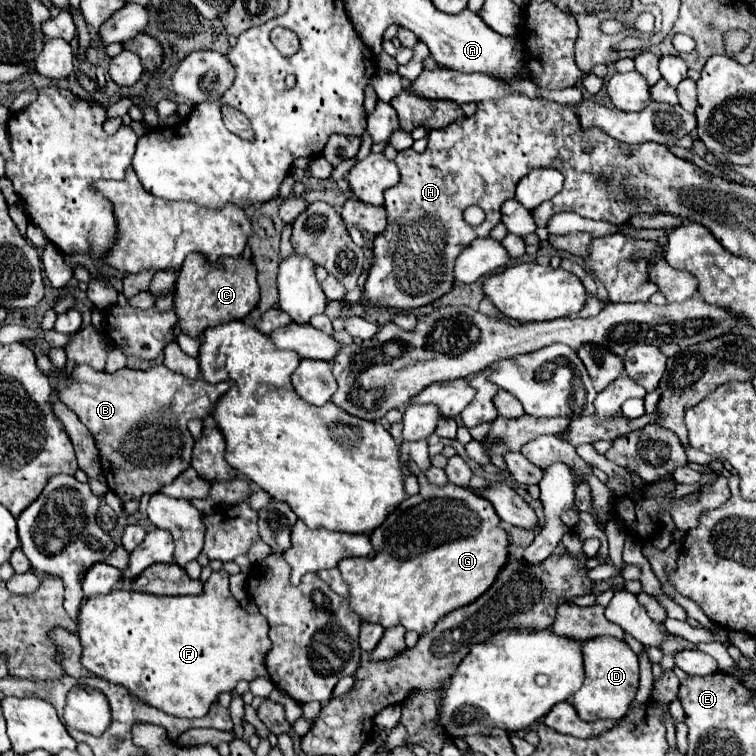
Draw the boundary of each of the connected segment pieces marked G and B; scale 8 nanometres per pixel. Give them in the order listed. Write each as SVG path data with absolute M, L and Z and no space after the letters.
M418 472L420 492L404 500L380 528L370 536L376 550L374 558L344 558L338 562L344 582L348 584L350 608L360 616L362 622L380 624L384 628L404 626L406 630L426 634L434 624L448 612L474 602L494 582L496 574L508 560L508 538L500 528L492 504L468 488L446 484L444 488L430 486L428 480Z
M164 364L152 366L148 370L124 368L114 374L98 372L88 366L78 366L70 378L70 384L56 384L60 400L70 410L74 410L80 422L92 432L96 448L100 452L106 482L110 490L122 498L124 510L130 514L138 510L142 494L154 494L160 486L172 482L180 472L184 472L190 466L194 440L188 432L188 422L194 418L208 418L216 408L216 402L234 386L232 380L220 384L208 384L204 378L190 380L184 374L168 370Z

